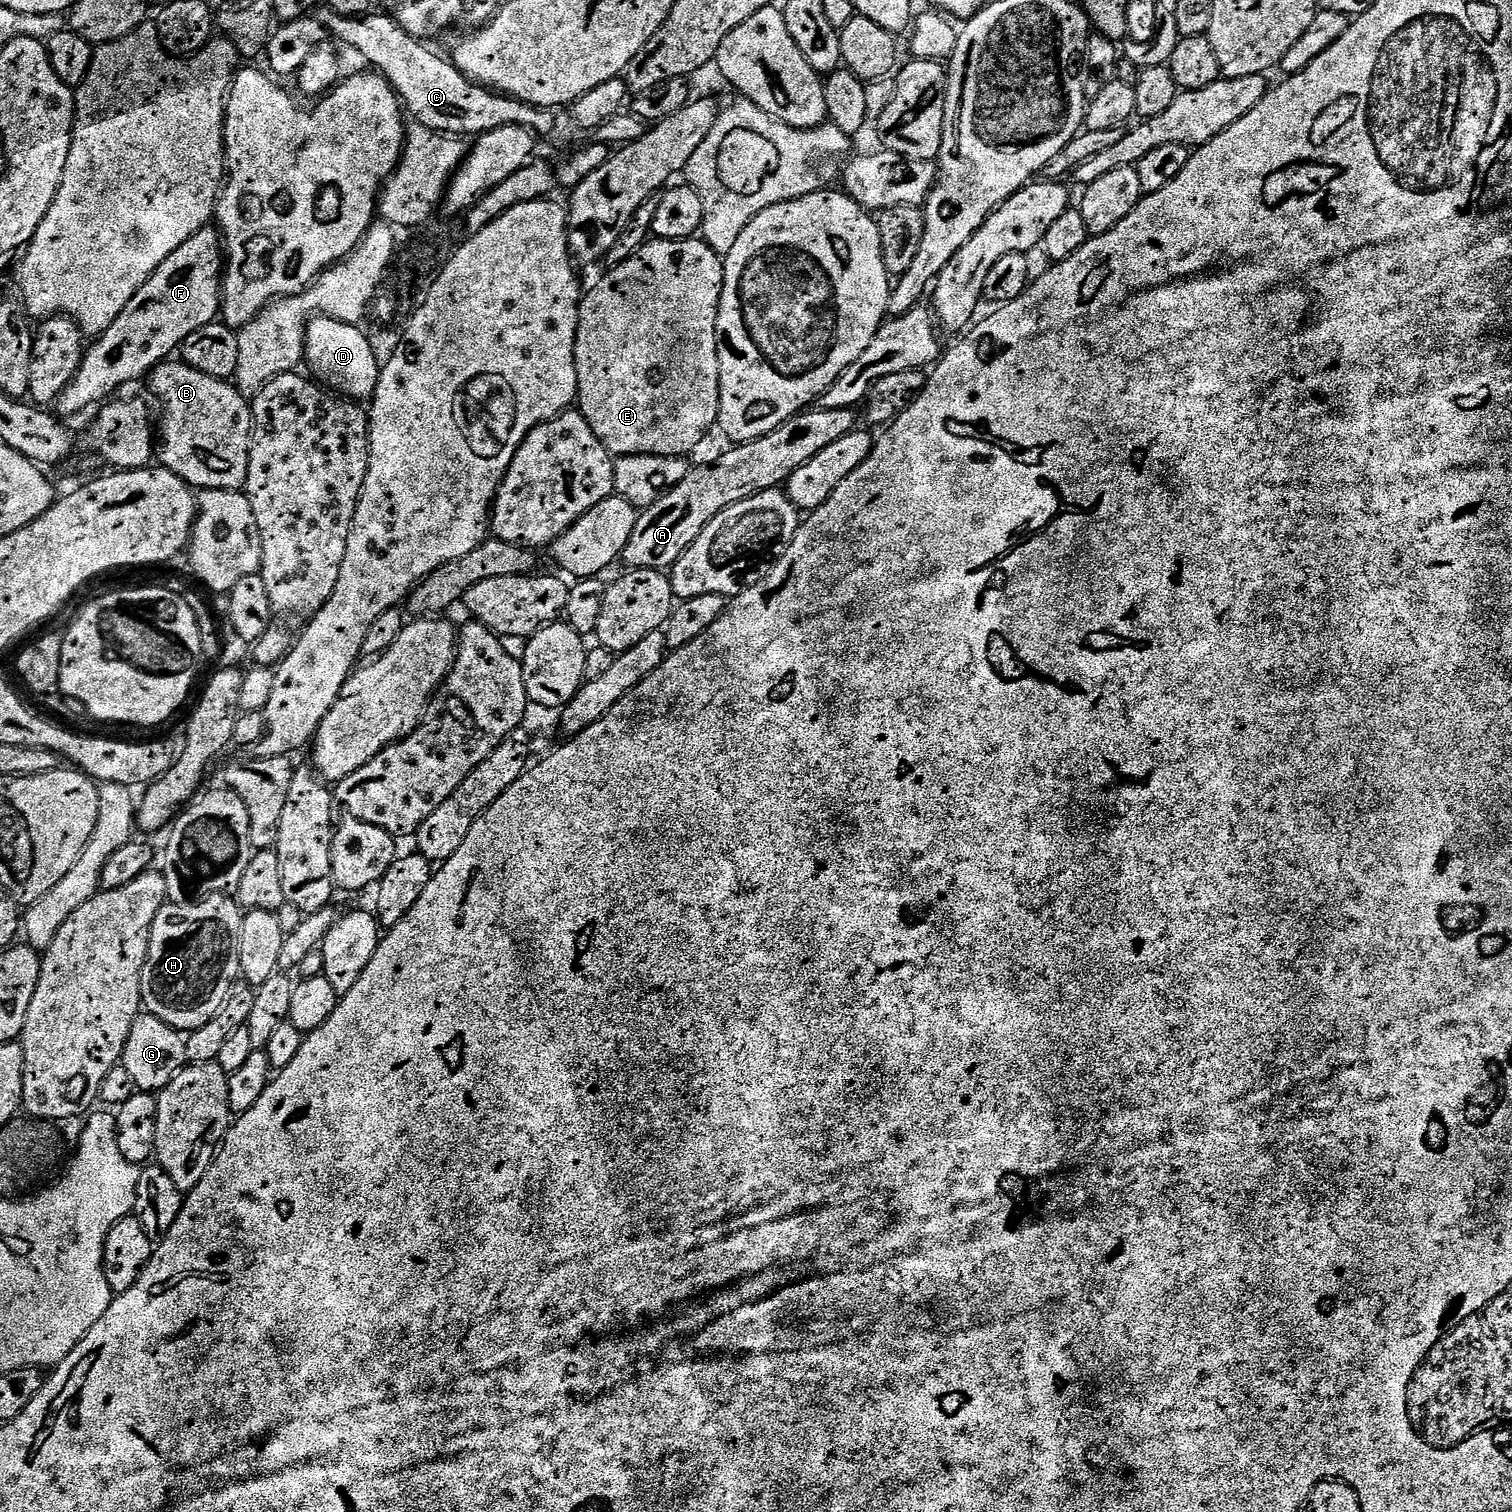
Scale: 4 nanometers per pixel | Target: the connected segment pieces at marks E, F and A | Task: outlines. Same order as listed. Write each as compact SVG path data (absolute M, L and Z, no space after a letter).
M652 238L638 251L621 260L621 264L613 272L606 273L585 296L583 293L578 304L572 345L572 359L576 365L578 410L613 457L636 456L640 452L647 452L653 456L684 456L703 438L704 431L716 424L716 403L720 390L720 371L717 368L716 354L716 308L719 306L724 262L717 252L700 238L686 240Z
M210 226L203 227L161 260L164 261L160 265L158 263L155 265L148 281L126 302L126 306L114 318L111 326L91 341L92 349L89 347L83 353L80 368L58 399L58 407L60 406L58 412L61 417L69 418L68 416L90 407L91 404L99 405L107 401L113 395L111 392L115 388L130 383L143 372L145 375L157 364L167 361L171 357L168 355L171 352L175 353L185 338L194 334L194 330L217 319L222 308L222 248L215 229Z
M809 407L798 412L788 420L783 420L773 432L758 437L756 440L737 443L729 452L724 452L713 464L700 464L689 467L686 478L682 478L673 488L668 489L664 495L659 496L648 508L643 509L636 517L636 525L630 540L626 542L623 563L628 563L629 569L633 568L659 568L671 569L680 556L698 538L702 531L713 518L728 504L735 500L743 500L754 492L761 492L763 488L780 488L787 481L791 472L804 464L819 448L824 448L831 440L836 440L848 431L855 429L856 416L852 408L822 408Z

